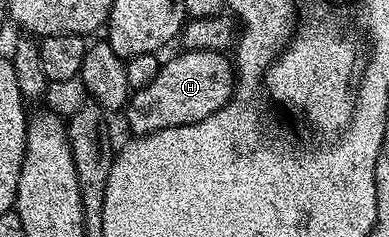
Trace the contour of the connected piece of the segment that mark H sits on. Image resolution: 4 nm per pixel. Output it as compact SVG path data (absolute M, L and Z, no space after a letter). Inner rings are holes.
M183 50L176 58L162 63L157 76L140 90L132 93L126 107L127 126L132 135L156 134L165 128L177 128L185 124L197 124L205 120L205 116L213 116L221 108L227 106L228 100L235 94L235 67L226 53L217 50Z

